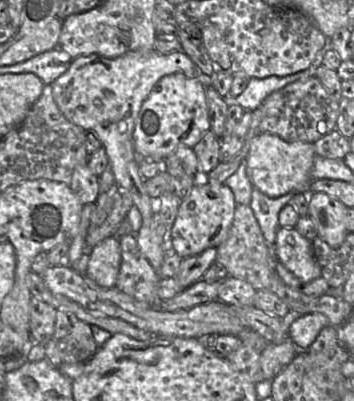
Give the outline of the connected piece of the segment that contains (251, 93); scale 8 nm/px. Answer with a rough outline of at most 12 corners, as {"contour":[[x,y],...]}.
{"contour":[[307,69],[287,76],[251,77],[231,99],[244,110],[256,110],[272,92],[310,78]]}

